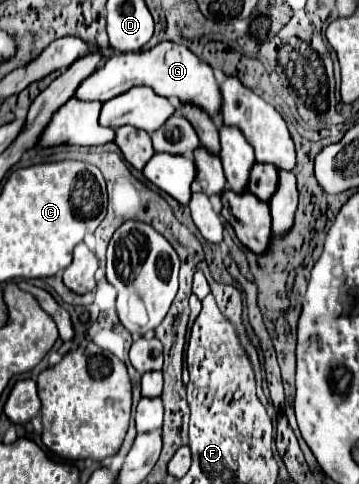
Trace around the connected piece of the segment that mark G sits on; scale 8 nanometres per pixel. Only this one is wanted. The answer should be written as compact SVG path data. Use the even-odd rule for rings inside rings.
M162 41L156 47L140 53L110 55L100 69L96 69L88 79L84 79L78 85L74 99L104 103L120 93L126 93L134 85L146 85L146 87L152 87L158 95L176 97L182 103L186 101L194 103L204 111L208 111L210 117L216 117L220 111L220 87L212 73L212 67L200 63L198 57L192 51L188 51L188 47L172 41Z

